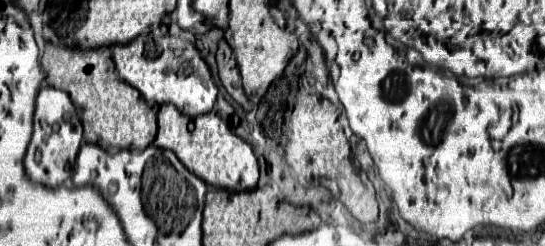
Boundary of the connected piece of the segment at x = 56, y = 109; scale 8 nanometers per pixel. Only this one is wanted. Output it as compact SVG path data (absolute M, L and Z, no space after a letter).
M43 88L37 96L37 110L35 110L35 130L31 144L25 156L25 170L27 176L43 186L55 188L71 178L73 164L79 154L79 146L83 140L83 126L77 116L77 108L67 92L57 88Z

